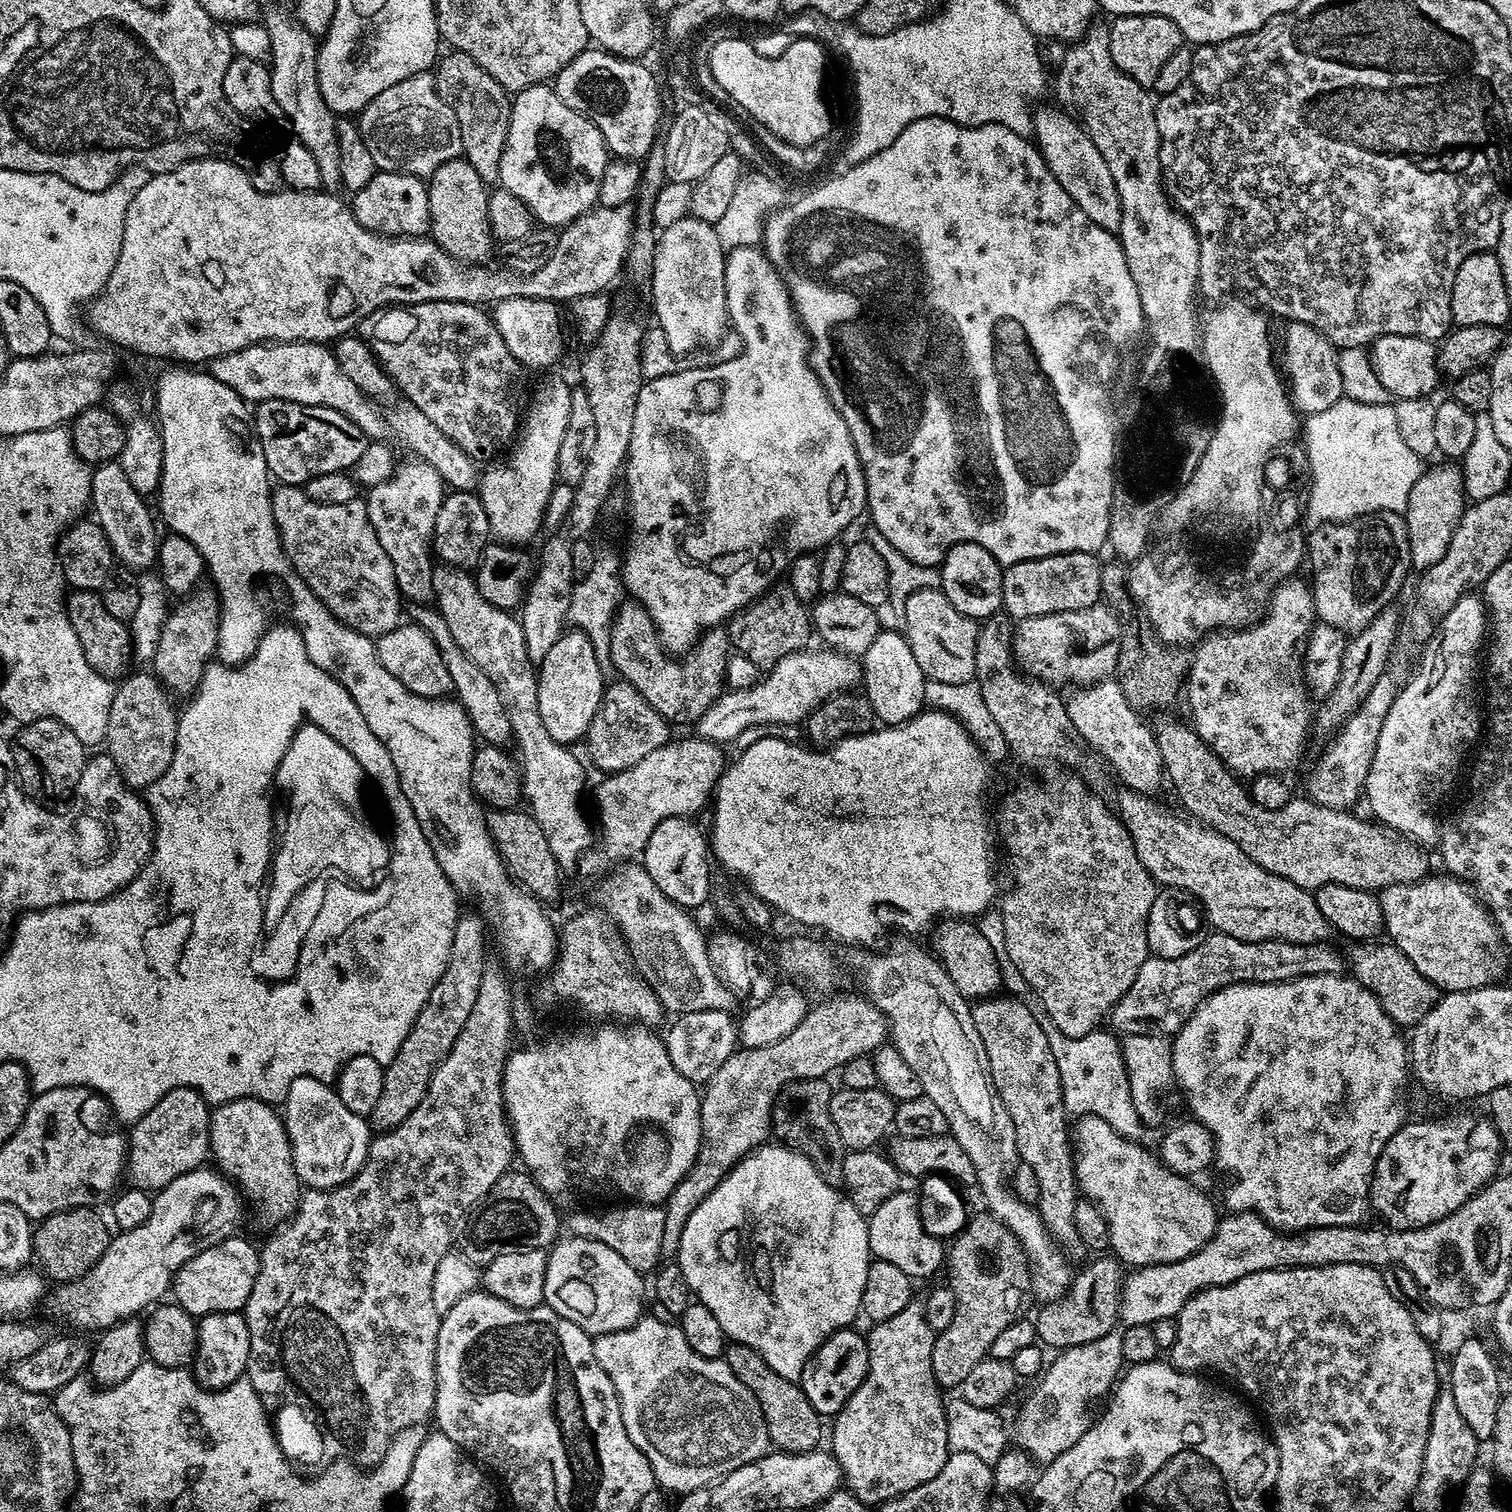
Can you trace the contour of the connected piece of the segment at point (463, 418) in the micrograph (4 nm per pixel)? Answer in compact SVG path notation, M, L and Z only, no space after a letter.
M435 300L430 303L412 304L412 305L391 305L378 312L372 313L367 319L361 321L361 335L368 341L379 363L383 366L385 372L392 378L393 385L400 391L409 403L428 416L444 434L454 443L459 445L471 459L478 464L487 463L488 459L495 456L508 442L513 441L515 434L520 426L520 421L524 412L526 402L526 392L524 396L524 374L525 369L517 359L508 350L500 332L498 332L492 321L491 315L482 309L479 305L462 303L456 300Z

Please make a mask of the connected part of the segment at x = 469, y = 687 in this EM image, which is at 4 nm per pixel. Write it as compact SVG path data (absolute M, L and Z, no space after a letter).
M433 618L433 620L423 621L422 627L425 632L430 634L435 645L438 646L442 662L445 663L446 670L450 673L455 697L467 711L468 717L471 718L473 731L487 745L505 747L506 742L513 739L512 727L510 726L509 716L506 714L505 707L502 704L501 695L498 694L494 682L491 682L486 672L458 646L458 642L454 641L454 636L446 621Z

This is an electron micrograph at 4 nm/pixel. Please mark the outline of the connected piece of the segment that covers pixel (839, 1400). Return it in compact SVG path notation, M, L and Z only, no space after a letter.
M849 1326L839 1328L838 1331L833 1332L828 1339L821 1342L819 1348L813 1352L812 1357L804 1364L798 1383L806 1402L821 1418L837 1416L846 1406L846 1402L850 1402L854 1390L858 1390L858 1386L862 1386L862 1382L868 1373L868 1342L863 1335L859 1336L854 1329L855 1327Z

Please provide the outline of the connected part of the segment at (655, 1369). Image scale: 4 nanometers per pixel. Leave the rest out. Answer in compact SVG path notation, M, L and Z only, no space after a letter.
M641 1318L626 1330L595 1337L592 1349L598 1366L602 1366L610 1382L614 1382L626 1434L648 1460L655 1483L669 1493L684 1494L752 1464L769 1451L770 1441L764 1415L754 1394L733 1374L732 1367L723 1359L711 1360L694 1354L682 1330L675 1323L664 1320Z

